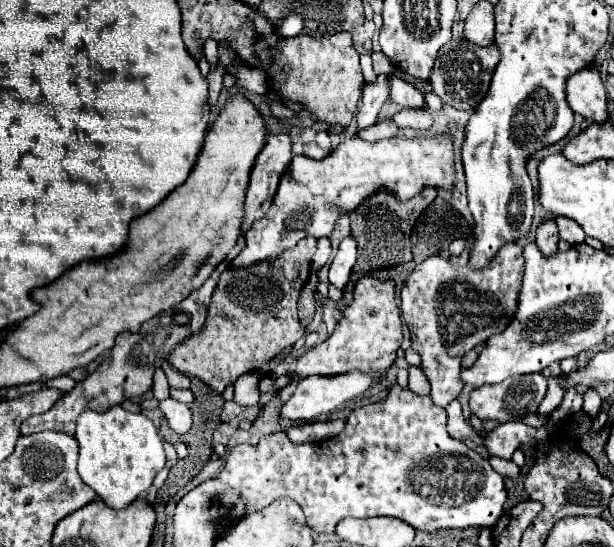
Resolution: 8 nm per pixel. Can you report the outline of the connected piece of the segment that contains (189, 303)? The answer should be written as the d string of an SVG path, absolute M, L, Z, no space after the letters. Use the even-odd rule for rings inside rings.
M240 238L236 242L236 246L232 248L232 252L228 254L228 258L212 272L212 276L198 288L194 290L186 300L184 300L184 310L192 310L190 314L190 322L188 324L176 324L172 320L172 314L160 314L152 320L148 320L146 324L140 326L138 332L124 332L122 336L116 338L116 344L114 348L110 350L110 354L104 358L104 362L82 382L78 382L74 386L74 390L70 392L64 392L60 396L60 400L56 400L56 404L44 412L44 414L38 414L38 416L32 416L28 420L24 420L22 424L22 434L34 434L34 432L44 432L44 430L56 430L56 432L64 432L68 436L74 436L74 430L76 430L76 420L82 412L86 410L94 410L94 412L106 412L114 406L120 406L122 402L126 400L132 400L132 398L138 398L138 396L144 396L150 388L152 388L152 382L154 382L154 370L162 368L162 362L164 358L170 356L170 352L184 340L188 338L190 334L198 332L202 326L204 326L204 320L206 320L206 310L208 310L208 304L210 304L210 296L218 284L218 278L220 274L228 268L230 260L234 260L240 250L244 248L244 238Z

